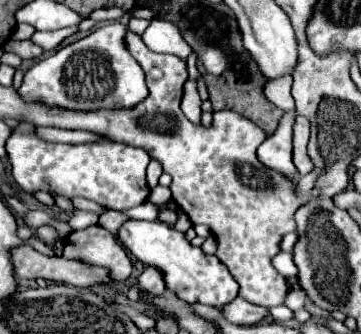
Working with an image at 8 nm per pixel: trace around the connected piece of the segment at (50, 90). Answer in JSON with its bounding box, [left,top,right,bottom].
[19,23,149,109]

